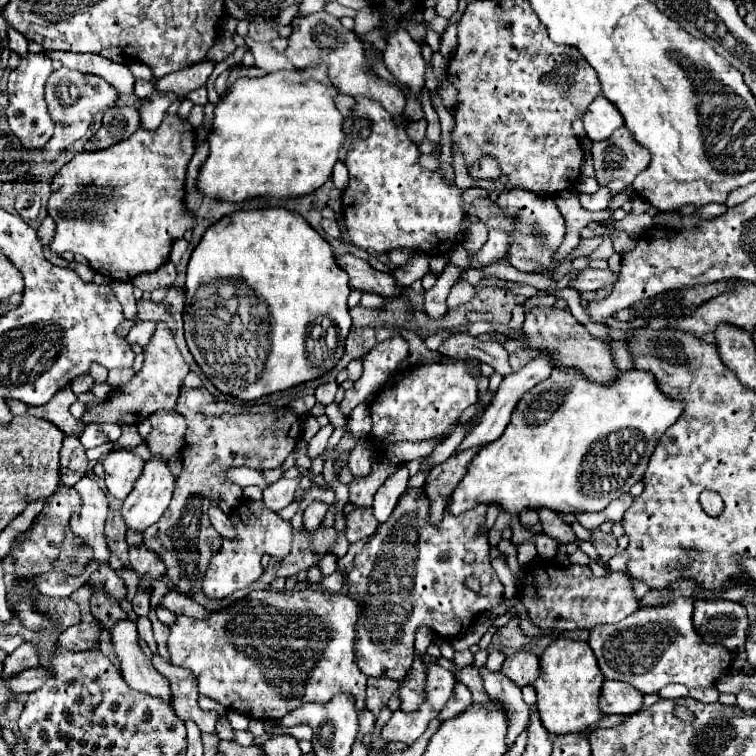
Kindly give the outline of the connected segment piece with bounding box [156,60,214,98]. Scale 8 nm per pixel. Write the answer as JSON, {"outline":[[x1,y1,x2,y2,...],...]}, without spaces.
{"outline":[[204,60,200,64,194,64,194,66,188,66,188,68,182,68,178,72,172,72,168,76,162,76,160,80,156,80,156,90,162,92,162,94,176,94,178,98,184,98,188,92,200,88,206,84,208,76,212,74,214,70,214,64]]}

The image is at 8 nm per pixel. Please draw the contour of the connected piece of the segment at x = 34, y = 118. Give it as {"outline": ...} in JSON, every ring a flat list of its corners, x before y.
{"outline":[[28,52,28,56,20,60,18,70,14,70,8,78,6,118,8,118,12,134,22,142,26,150,42,148,52,138,52,132,54,132,54,124,44,100,44,84,46,84,48,72,52,72,52,60,46,54]]}

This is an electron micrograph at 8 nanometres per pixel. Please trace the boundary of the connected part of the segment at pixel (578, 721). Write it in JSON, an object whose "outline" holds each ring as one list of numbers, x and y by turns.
{"outline":[[564,636,554,638,554,642,540,656,540,676,532,684,538,694,536,706,542,726,550,734,568,734,582,732,584,728,596,724,602,718,602,712,598,708,602,682,604,676,588,642,570,640]]}

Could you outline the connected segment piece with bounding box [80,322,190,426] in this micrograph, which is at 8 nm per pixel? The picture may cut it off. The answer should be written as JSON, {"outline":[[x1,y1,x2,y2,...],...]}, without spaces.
{"outline":[[160,322,156,324,156,332,152,336,152,342,144,350,146,350,144,368,138,374,134,374,134,378,130,382,114,388,110,392,108,400,102,400,98,404,88,402,86,404,88,412,80,418,82,426,88,426,90,422,98,422,98,424,112,422,112,424,120,424,120,426,140,424,156,410,162,410,162,408,170,410,176,406,176,400,178,400,178,394,182,388,182,380,186,378,186,374,190,370,188,370,188,364,182,360,178,348,174,344,172,332,168,330,166,324,160,324]]}

